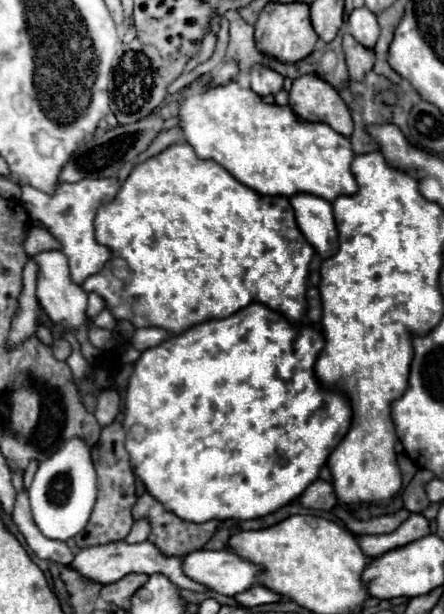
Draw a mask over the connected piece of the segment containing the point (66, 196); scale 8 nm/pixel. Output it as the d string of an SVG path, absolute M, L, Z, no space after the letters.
M82 179L78 183L60 183L54 195L46 195L30 185L20 185L22 197L20 203L28 211L30 217L38 217L42 225L60 241L62 253L68 257L70 263L70 279L74 283L82 283L82 279L98 273L104 263L110 259L110 249L102 247L94 237L94 215L98 207L106 203L106 199L114 199L118 193L118 179Z

